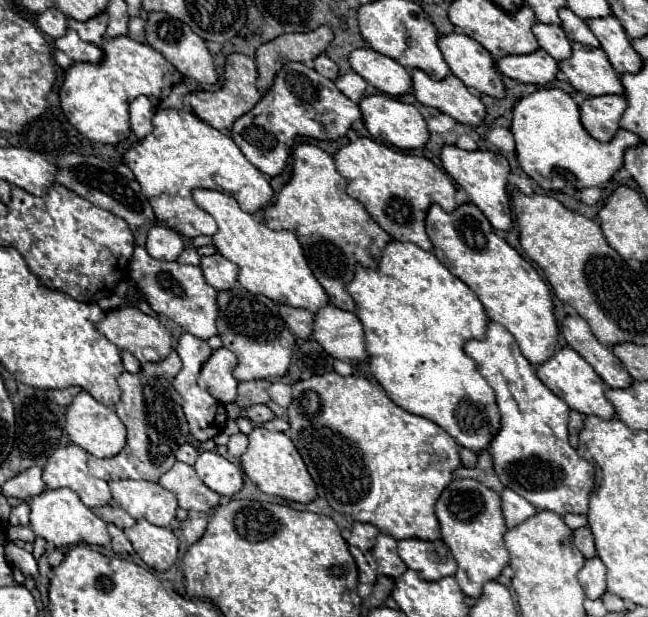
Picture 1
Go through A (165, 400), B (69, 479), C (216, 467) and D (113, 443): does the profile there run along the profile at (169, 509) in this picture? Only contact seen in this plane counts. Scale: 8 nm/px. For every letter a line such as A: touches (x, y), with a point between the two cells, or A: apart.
A: touches (139, 479)
B: touches (110, 492)
C: apart
D: apart

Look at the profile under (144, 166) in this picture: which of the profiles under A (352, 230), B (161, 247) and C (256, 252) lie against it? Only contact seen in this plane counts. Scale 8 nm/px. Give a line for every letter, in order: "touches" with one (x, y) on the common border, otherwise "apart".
A: touches (268, 203)
B: touches (173, 229)
C: touches (210, 214)

